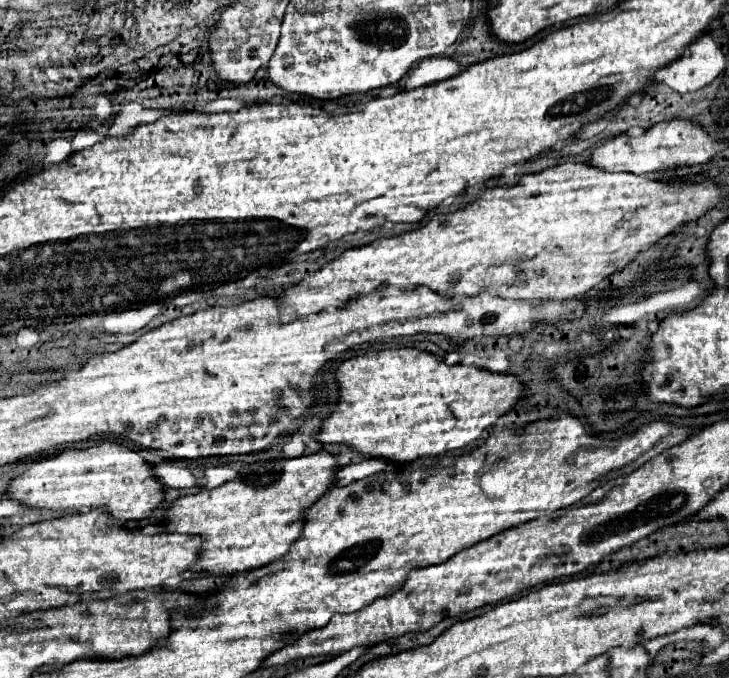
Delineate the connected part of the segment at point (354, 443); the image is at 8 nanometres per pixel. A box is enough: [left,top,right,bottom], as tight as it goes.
[316,347,524,463]

